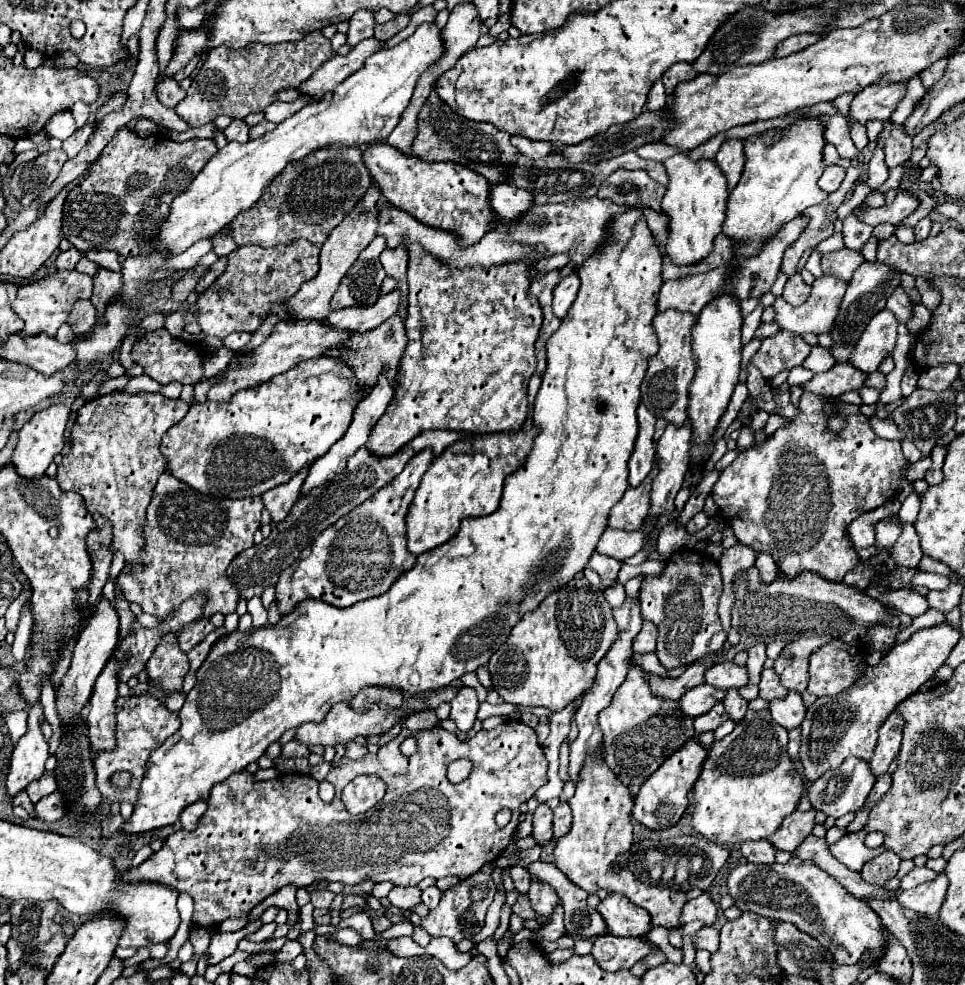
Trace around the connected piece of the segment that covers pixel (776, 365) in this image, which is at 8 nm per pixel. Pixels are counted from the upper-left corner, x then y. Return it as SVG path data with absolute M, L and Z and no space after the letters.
M781 329L777 335L763 341L751 363L761 371L765 379L773 379L777 373L801 365L807 359L809 351L811 345L807 345L803 337Z

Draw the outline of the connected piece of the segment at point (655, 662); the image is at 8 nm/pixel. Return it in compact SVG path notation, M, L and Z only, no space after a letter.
M655 652L647 653L644 655L633 654L631 661L632 666L637 665L644 671L651 673L661 678L668 678L669 670L664 668L660 663Z

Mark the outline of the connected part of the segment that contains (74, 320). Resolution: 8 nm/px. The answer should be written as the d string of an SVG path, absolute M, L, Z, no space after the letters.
M78 300L67 319L74 334L84 334L96 322L96 309L90 300Z

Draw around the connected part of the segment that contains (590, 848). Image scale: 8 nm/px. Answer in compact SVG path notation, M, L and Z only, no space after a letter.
M589 753L585 757L581 777L575 785L575 795L569 799L573 809L573 827L555 845L555 865L573 881L577 887L595 893L599 889L623 893L631 903L643 907L651 915L651 927L681 927L681 909L687 903L687 895L679 889L653 887L635 879L627 869L629 849L633 845L631 827L631 791L617 779L617 775L607 767L603 757Z

